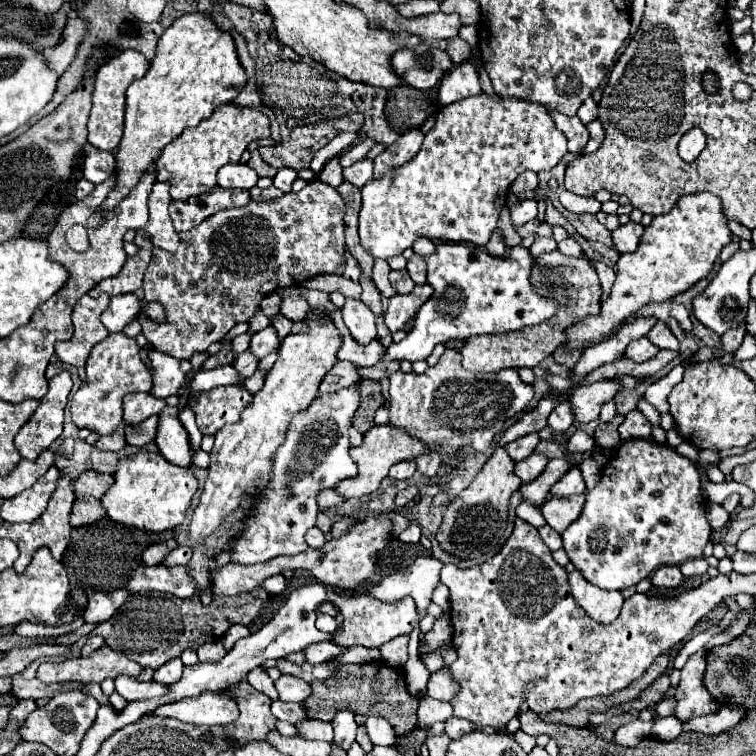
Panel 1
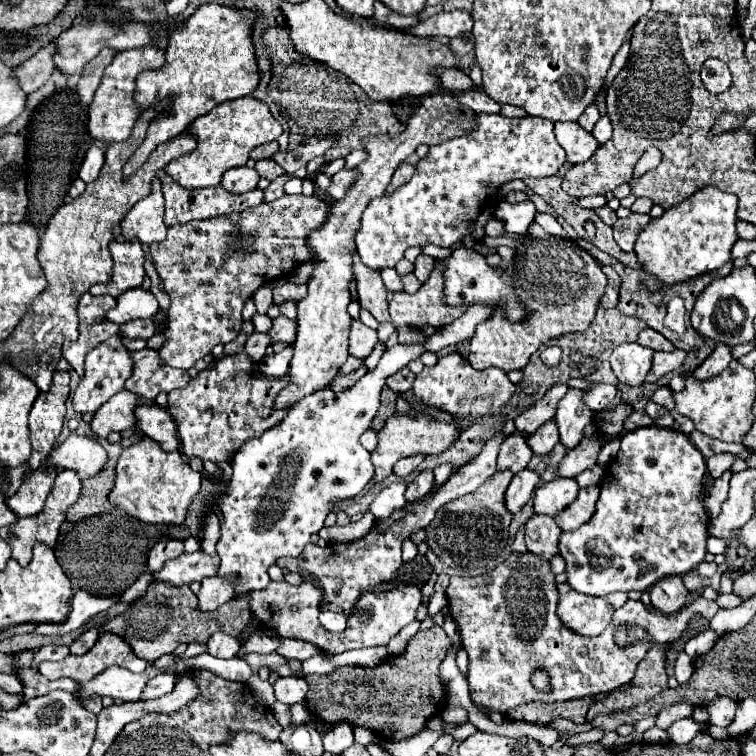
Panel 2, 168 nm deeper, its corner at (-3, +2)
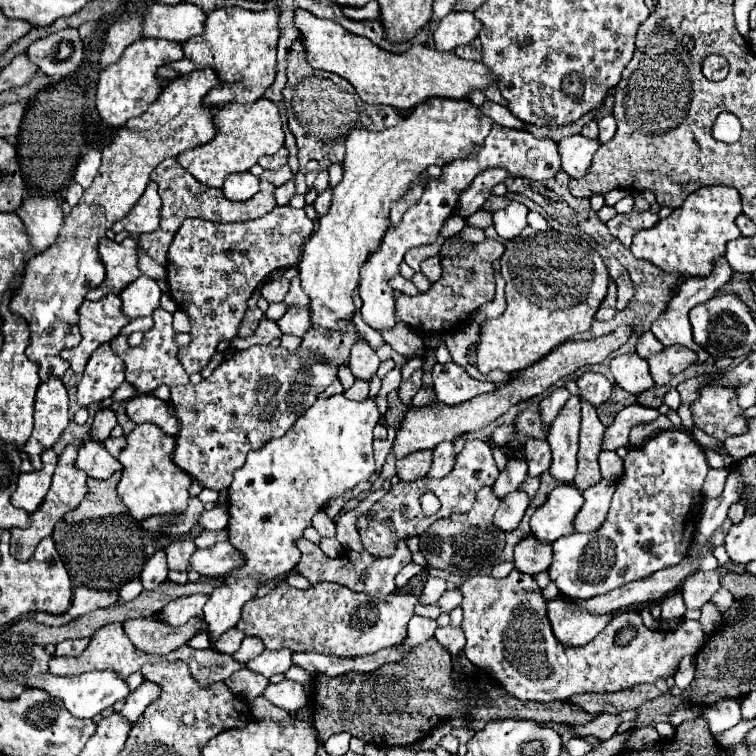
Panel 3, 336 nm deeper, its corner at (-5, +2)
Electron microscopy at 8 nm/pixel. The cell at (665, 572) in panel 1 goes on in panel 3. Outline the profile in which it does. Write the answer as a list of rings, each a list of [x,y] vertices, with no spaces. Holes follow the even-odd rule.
[[[670,592],[666,598],[662,598],[660,608],[662,608],[662,618],[664,620],[680,618],[686,612],[686,606],[684,606],[684,600],[682,600],[680,592]]]

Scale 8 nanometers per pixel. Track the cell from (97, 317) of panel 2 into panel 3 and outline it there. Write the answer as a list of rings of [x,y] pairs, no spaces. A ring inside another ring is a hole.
[[[108,294],[106,298],[92,302],[84,300],[78,316],[80,316],[80,334],[82,342],[76,348],[62,350],[60,356],[70,362],[70,368],[76,374],[82,374],[90,354],[104,342],[110,342],[120,330],[130,322],[122,312],[122,302],[116,294]]]

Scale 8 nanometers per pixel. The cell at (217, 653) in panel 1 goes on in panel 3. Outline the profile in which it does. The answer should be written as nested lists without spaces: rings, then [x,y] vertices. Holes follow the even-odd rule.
[[[232,628],[232,630],[226,630],[226,634],[218,636],[218,640],[214,642],[214,648],[224,654],[234,654],[240,648],[242,640],[244,640],[244,634],[238,628]]]

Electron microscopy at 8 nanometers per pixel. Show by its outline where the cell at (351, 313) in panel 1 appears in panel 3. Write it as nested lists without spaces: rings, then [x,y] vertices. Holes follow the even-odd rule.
[[[358,340],[350,352],[350,370],[356,378],[370,380],[378,370],[380,358],[366,340]]]

